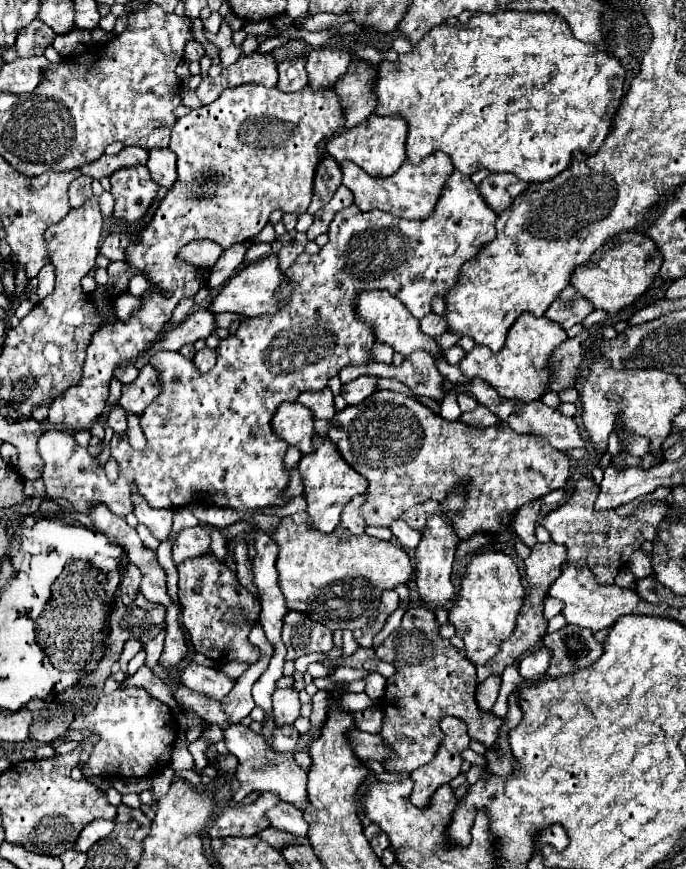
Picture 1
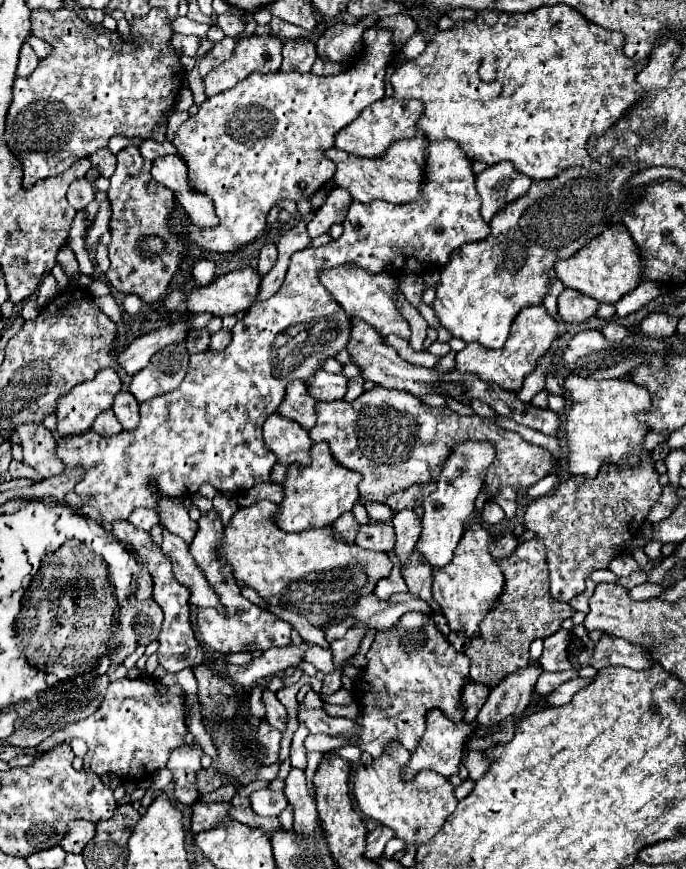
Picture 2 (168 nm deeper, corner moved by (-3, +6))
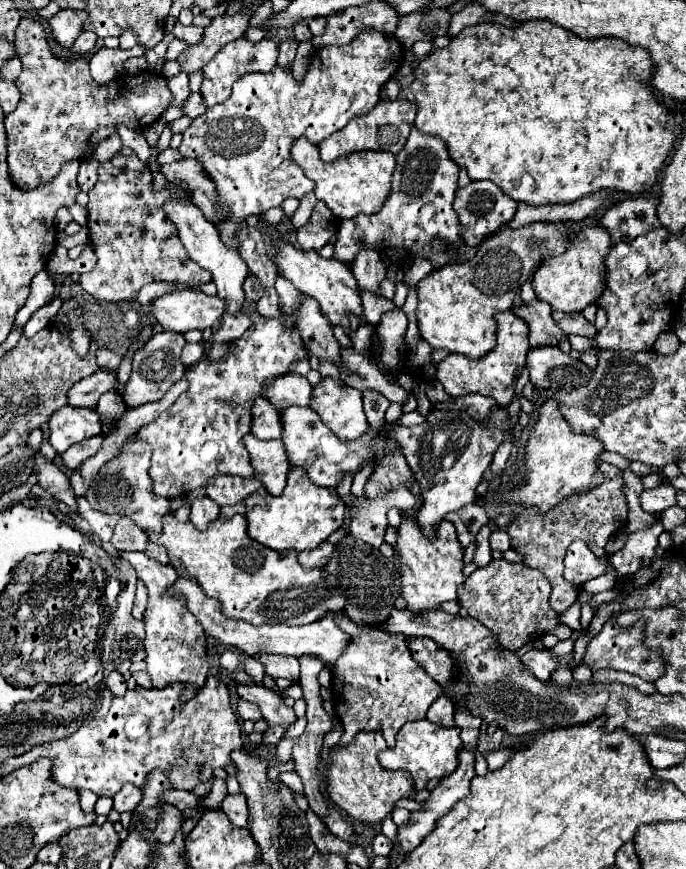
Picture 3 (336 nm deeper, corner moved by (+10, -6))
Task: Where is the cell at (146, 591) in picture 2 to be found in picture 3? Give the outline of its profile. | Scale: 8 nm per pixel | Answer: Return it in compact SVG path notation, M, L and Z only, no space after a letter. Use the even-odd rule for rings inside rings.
M138 579L136 584L136 599L134 599L134 607L132 607L132 615L136 619L142 619L142 613L146 609L146 601L148 601L148 593L146 593L146 585L144 581Z

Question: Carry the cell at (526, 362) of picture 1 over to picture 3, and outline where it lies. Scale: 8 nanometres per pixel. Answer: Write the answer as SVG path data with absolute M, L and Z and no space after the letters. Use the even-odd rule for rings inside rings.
M504 311L496 315L496 331L498 331L498 341L492 351L488 351L480 359L468 359L460 355L448 355L444 361L438 363L436 379L444 385L446 393L452 397L460 395L470 395L470 393L480 393L480 395L490 395L498 407L508 407L512 397L514 397L514 385L520 375L520 371L526 365L526 353L530 349L528 345L528 329L526 323L520 321L520 317L512 315L512 311Z

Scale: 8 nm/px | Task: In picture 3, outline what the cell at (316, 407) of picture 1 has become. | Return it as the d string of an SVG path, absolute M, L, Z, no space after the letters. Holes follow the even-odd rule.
M256 397L252 407L252 433L258 439L280 439L282 423L278 409L264 397Z

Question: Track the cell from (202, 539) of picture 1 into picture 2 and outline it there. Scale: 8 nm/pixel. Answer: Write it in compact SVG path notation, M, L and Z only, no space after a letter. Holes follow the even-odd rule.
M163 497L159 501L159 513L161 513L161 523L165 523L165 527L179 535L185 543L191 543L195 533L197 533L197 523L191 521L189 513L189 505L191 499L169 499Z

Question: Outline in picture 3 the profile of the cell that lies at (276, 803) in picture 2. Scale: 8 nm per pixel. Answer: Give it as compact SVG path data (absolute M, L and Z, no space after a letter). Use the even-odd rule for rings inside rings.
M242 793L226 795L220 809L228 815L232 825L236 825L236 827L248 825L248 805L246 805L246 797Z

